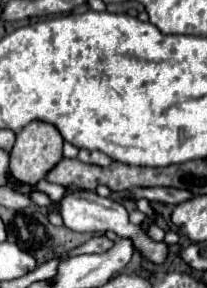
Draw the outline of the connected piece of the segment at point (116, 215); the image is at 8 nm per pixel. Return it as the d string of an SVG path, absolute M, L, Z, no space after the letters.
M73 191L69 193L67 197L61 199L59 203L59 213L63 215L63 221L65 221L65 227L73 229L73 231L79 231L79 233L105 233L105 231L113 231L119 239L131 239L135 251L139 251L147 261L155 263L155 265L163 265L169 257L169 247L165 241L153 241L141 225L133 225L129 221L129 215L127 215L127 209L109 199L109 197L99 197L95 191Z

